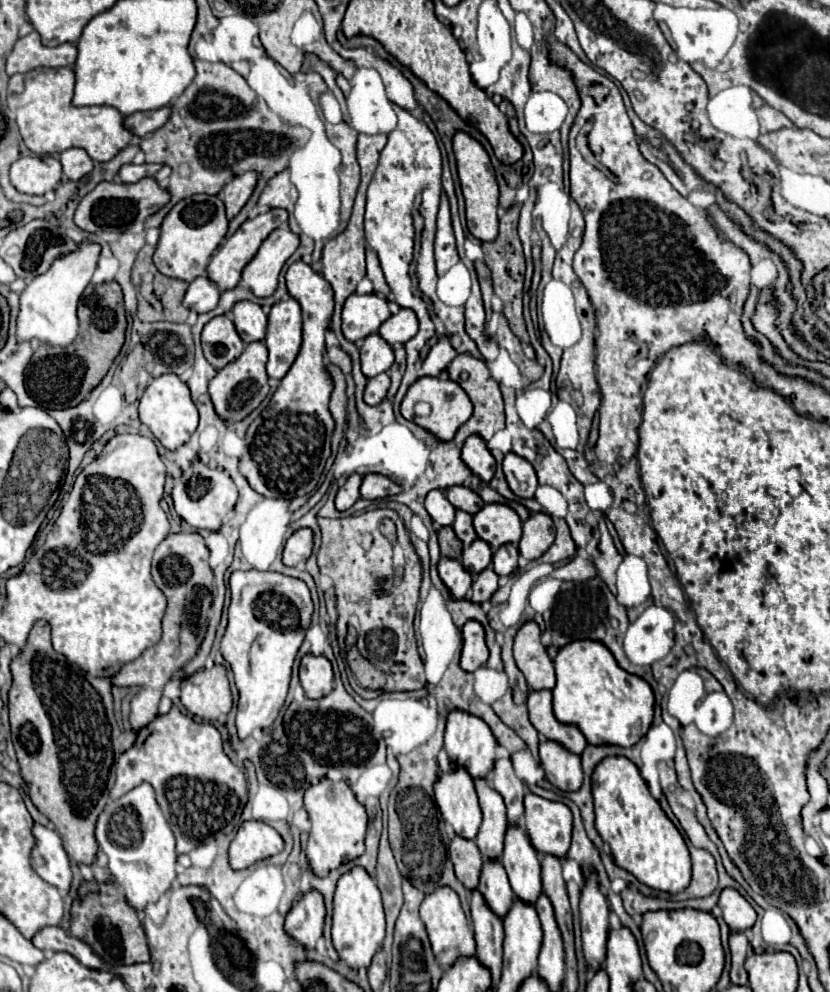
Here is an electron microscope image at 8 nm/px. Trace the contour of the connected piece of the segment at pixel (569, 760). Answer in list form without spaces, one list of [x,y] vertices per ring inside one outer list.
[[[546,740],[540,744],[540,762],[546,772],[546,780],[552,786],[566,792],[580,790],[580,784],[582,784],[580,756],[568,752],[556,742]]]

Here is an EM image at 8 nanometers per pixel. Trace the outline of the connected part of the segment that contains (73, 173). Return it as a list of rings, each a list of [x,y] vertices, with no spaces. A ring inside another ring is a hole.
[[[78,148],[64,150],[58,156],[58,160],[60,160],[62,172],[68,180],[80,180],[82,176],[86,176],[92,170],[92,158],[84,150],[78,150]]]

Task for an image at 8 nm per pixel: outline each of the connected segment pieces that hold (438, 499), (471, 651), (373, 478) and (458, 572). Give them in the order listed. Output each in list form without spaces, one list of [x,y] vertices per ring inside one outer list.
[[[432,490],[428,496],[426,496],[426,510],[432,518],[434,524],[438,526],[450,526],[454,522],[454,508],[452,504],[448,504],[448,498],[444,496],[442,490]]]
[[[474,620],[466,622],[462,628],[462,640],[464,640],[464,648],[462,648],[460,666],[466,672],[474,672],[476,668],[480,668],[488,660],[488,648],[484,642],[484,628]]]
[[[380,474],[364,476],[362,486],[360,486],[360,498],[366,498],[366,500],[396,496],[398,492],[400,492],[400,486],[394,484],[392,480],[388,480],[386,476],[380,476]]]
[[[440,558],[438,574],[440,574],[442,582],[446,584],[452,600],[462,600],[472,586],[472,576],[462,568],[462,564],[458,560]]]

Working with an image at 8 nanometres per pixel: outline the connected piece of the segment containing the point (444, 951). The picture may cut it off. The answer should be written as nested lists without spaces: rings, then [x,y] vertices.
[[[444,886],[444,888],[438,888],[436,892],[428,894],[420,906],[420,918],[426,926],[428,938],[432,942],[432,952],[434,952],[434,958],[440,964],[440,968],[448,970],[452,964],[456,964],[456,960],[474,956],[474,952],[476,952],[474,932],[464,916],[464,910],[462,910],[460,900],[458,900],[454,890]]]

